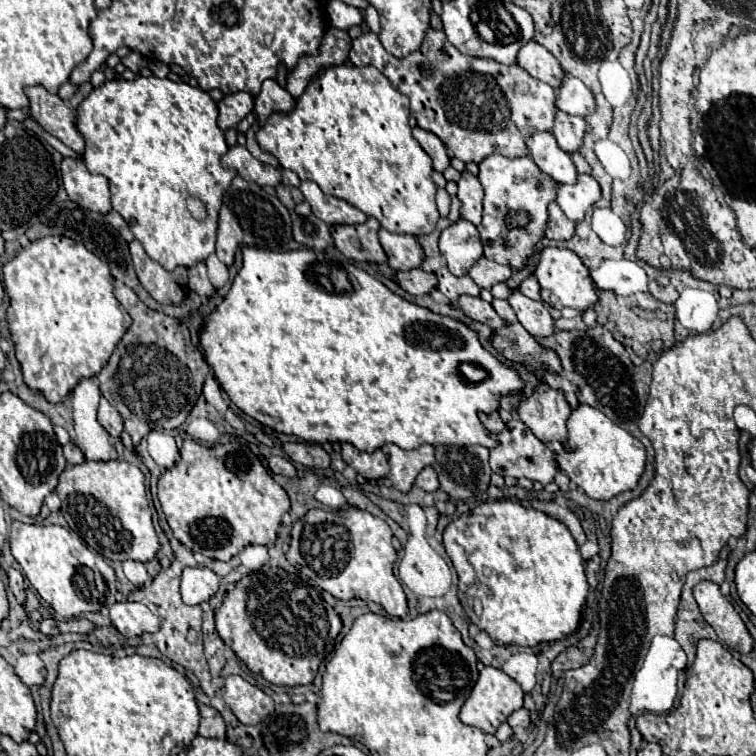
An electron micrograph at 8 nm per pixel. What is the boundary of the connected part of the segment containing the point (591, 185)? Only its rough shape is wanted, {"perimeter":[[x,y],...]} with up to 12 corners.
{"perimeter":[[593,176],[561,184],[557,204],[569,220],[581,222],[601,200]]}

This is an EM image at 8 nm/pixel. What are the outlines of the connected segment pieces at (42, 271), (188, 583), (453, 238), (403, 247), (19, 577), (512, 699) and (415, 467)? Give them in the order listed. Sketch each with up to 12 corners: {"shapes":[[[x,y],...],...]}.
{"shapes":[[[71,238],[3,266],[23,378],[49,402],[97,376],[131,316]],[[209,568],[181,572],[181,596],[189,606],[209,600],[219,576]],[[459,220],[439,236],[439,250],[455,276],[483,256],[477,228]],[[379,232],[393,270],[423,264],[423,248],[415,236]],[[9,570],[9,588],[17,602],[25,602],[25,578],[19,570]],[[485,666],[459,720],[495,734],[523,706],[521,686]],[[385,444],[395,488],[409,492],[435,462],[433,446],[401,450]]]}

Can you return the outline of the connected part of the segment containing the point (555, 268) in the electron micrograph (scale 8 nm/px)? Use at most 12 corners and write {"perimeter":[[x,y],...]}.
{"perimeter":[[545,248],[535,276],[553,308],[583,314],[597,302],[589,268],[571,250]]}

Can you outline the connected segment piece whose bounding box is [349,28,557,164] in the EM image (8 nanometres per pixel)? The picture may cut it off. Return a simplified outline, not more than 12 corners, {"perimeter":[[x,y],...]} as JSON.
{"perimeter":[[429,28],[401,60],[377,34],[349,60],[409,96],[451,158],[527,156],[557,94]]}

